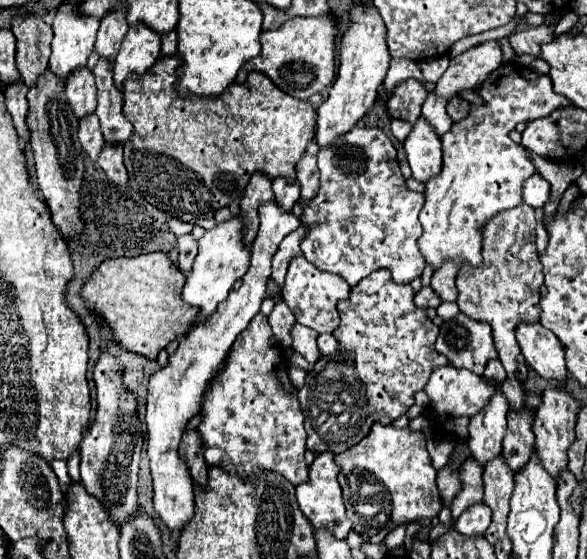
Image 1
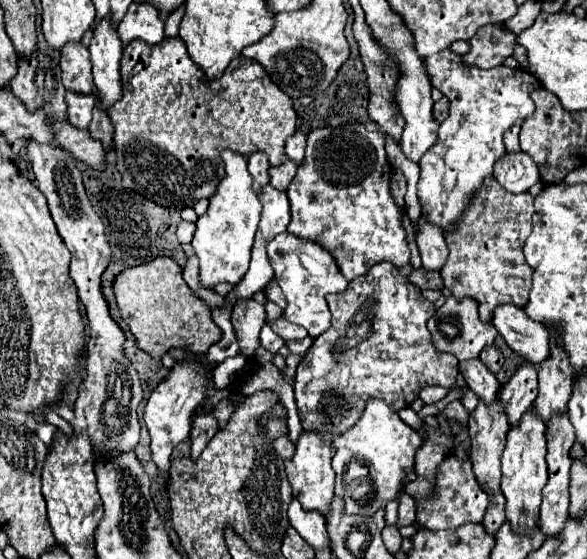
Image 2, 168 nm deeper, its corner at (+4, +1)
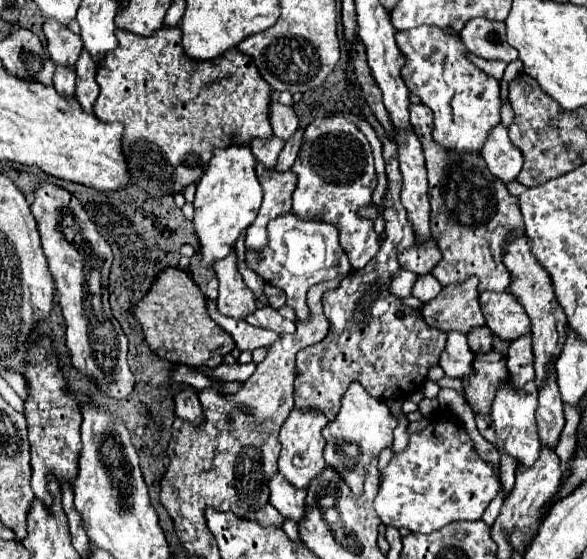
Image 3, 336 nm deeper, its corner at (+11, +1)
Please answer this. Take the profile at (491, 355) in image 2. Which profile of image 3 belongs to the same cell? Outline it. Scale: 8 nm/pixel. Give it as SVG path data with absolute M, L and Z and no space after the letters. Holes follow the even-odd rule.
M481 325L481 327L477 327L477 329L471 329L471 333L467 333L467 339L469 339L469 347L471 347L471 351L483 351L483 353L487 353L487 351L491 351L491 329L487 327L487 325Z

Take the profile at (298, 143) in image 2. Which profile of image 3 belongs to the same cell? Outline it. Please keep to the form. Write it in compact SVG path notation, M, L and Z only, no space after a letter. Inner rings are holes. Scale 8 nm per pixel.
M275 97L271 99L269 121L271 121L273 133L283 141L287 141L299 127L299 119L297 119L293 107L291 105L281 105Z

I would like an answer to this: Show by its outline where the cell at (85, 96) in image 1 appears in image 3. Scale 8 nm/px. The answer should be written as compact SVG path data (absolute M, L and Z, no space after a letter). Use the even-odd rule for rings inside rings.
M45 21L43 33L47 37L47 51L53 61L65 67L75 67L81 53L81 37L71 33L67 27L57 25L57 21Z

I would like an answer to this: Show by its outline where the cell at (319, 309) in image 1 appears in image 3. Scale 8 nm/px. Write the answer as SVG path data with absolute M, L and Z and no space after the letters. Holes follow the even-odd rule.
M293 211L273 219L267 229L269 229L269 243L261 251L261 257L257 257L257 253L247 251L245 263L249 269L261 275L265 283L271 283L273 287L281 289L287 295L287 305L297 311L297 319L307 321L309 319L309 309L305 303L307 289L311 285L343 277L345 273L351 271L351 263L339 245L339 233L335 225L323 221L297 219Z

